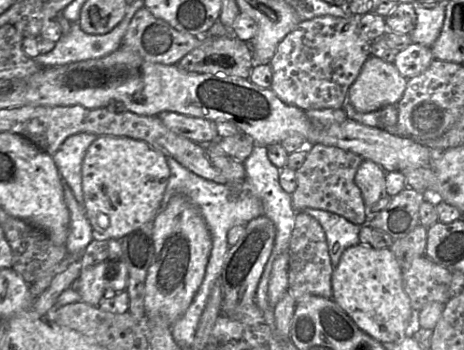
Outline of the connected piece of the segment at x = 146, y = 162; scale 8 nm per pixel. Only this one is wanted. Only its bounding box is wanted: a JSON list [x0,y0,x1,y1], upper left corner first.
[82,136,170,240]

